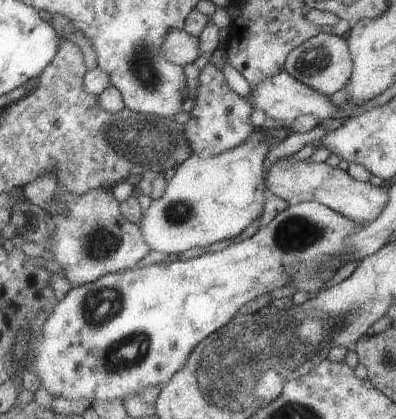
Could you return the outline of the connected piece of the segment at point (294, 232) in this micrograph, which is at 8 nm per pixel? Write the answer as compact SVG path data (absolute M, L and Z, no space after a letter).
M301 202L289 206L288 209L278 213L272 221L266 225L260 227L252 237L244 239L244 241L230 244L226 249L222 251L214 251L214 253L206 253L200 255L200 257L192 257L192 259L179 260L177 258L171 258L169 260L162 260L160 263L154 263L152 265L144 267L132 267L130 270L124 269L123 271L116 271L108 273L103 277L100 277L97 281L86 283L80 286L74 286L66 293L66 295L56 301L56 305L48 311L48 317L44 319L44 323L40 325L40 331L38 331L38 337L36 337L36 349L32 353L32 363L27 366L37 377L39 387L44 387L50 395L54 397L64 397L66 401L80 401L80 399L90 399L90 403L94 401L112 401L112 399L126 399L130 395L136 395L140 393L142 389L146 387L159 387L166 385L172 375L184 367L188 355L192 353L192 349L204 339L219 329L222 325L225 325L232 317L238 312L238 309L254 299L254 297L262 296L274 289L282 288L288 283L288 269L294 267L294 265L308 265L308 267L316 267L320 263L326 263L326 267L336 267L338 261L346 264L346 261L351 262L354 260L352 255L346 253L346 247L344 247L344 237L346 235L352 235L356 233L358 229L361 229L358 223L342 217L340 213L336 213L315 202Z

